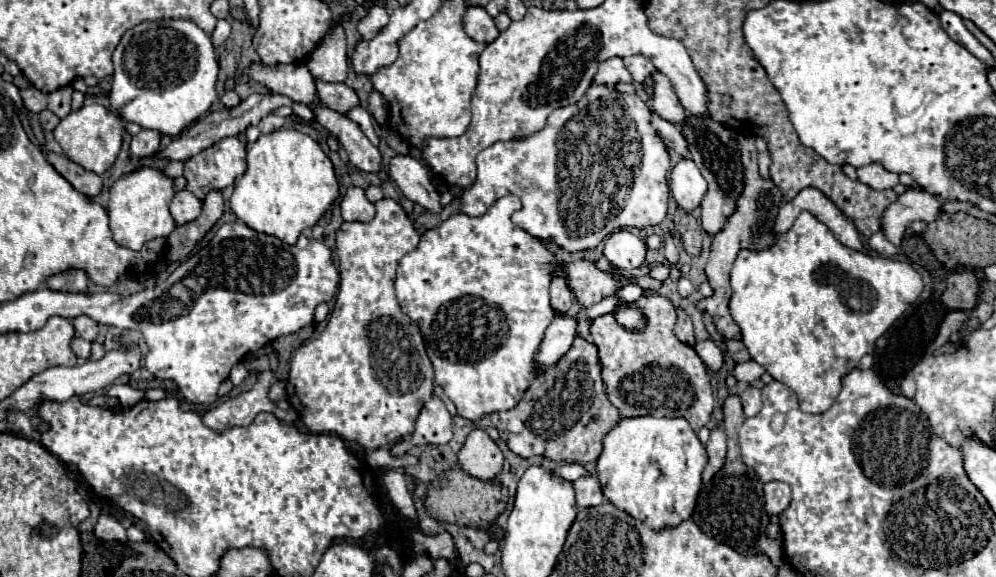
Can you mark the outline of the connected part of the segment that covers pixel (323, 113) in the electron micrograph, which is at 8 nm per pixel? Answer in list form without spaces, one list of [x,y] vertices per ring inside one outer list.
[[[312,108],[316,112],[316,120],[334,136],[338,136],[338,140],[342,142],[342,146],[346,148],[350,162],[364,170],[364,172],[372,172],[378,174],[382,170],[382,156],[378,152],[378,148],[362,134],[362,130],[358,128],[358,124],[350,122],[344,114],[338,114],[330,108]]]

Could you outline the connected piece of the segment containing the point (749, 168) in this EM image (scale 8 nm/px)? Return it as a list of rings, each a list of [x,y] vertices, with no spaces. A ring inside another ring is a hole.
[[[742,138],[740,140],[742,146],[742,166],[744,166],[744,192],[738,198],[738,208],[736,212],[728,218],[726,226],[722,232],[718,232],[712,238],[712,248],[710,248],[710,258],[706,264],[706,276],[708,282],[714,290],[714,294],[710,298],[702,298],[696,308],[700,308],[702,312],[708,312],[718,328],[718,332],[726,338],[726,340],[740,340],[740,330],[736,326],[736,322],[732,320],[730,312],[728,312],[728,300],[730,300],[730,270],[732,264],[736,260],[736,254],[742,248],[756,248],[756,250],[764,250],[768,246],[774,244],[774,234],[772,234],[772,226],[778,214],[778,208],[782,204],[782,194],[776,188],[776,184],[772,180],[762,180],[758,174],[758,152],[754,146],[754,138]]]

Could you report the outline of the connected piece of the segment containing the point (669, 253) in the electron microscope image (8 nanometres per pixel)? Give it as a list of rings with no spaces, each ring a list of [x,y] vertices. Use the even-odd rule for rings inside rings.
[[[666,234],[666,236],[664,236],[664,254],[666,254],[666,260],[668,260],[670,264],[676,264],[676,262],[678,262],[678,248],[674,246],[672,234]]]

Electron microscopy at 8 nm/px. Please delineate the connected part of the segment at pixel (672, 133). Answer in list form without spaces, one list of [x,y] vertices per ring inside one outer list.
[[[652,114],[652,126],[654,126],[654,130],[658,132],[658,136],[662,138],[662,142],[668,148],[676,150],[682,158],[690,158],[688,148],[686,148],[686,138],[682,136],[682,132],[680,132],[680,128],[676,124],[670,124],[670,122],[662,120],[660,116]]]

